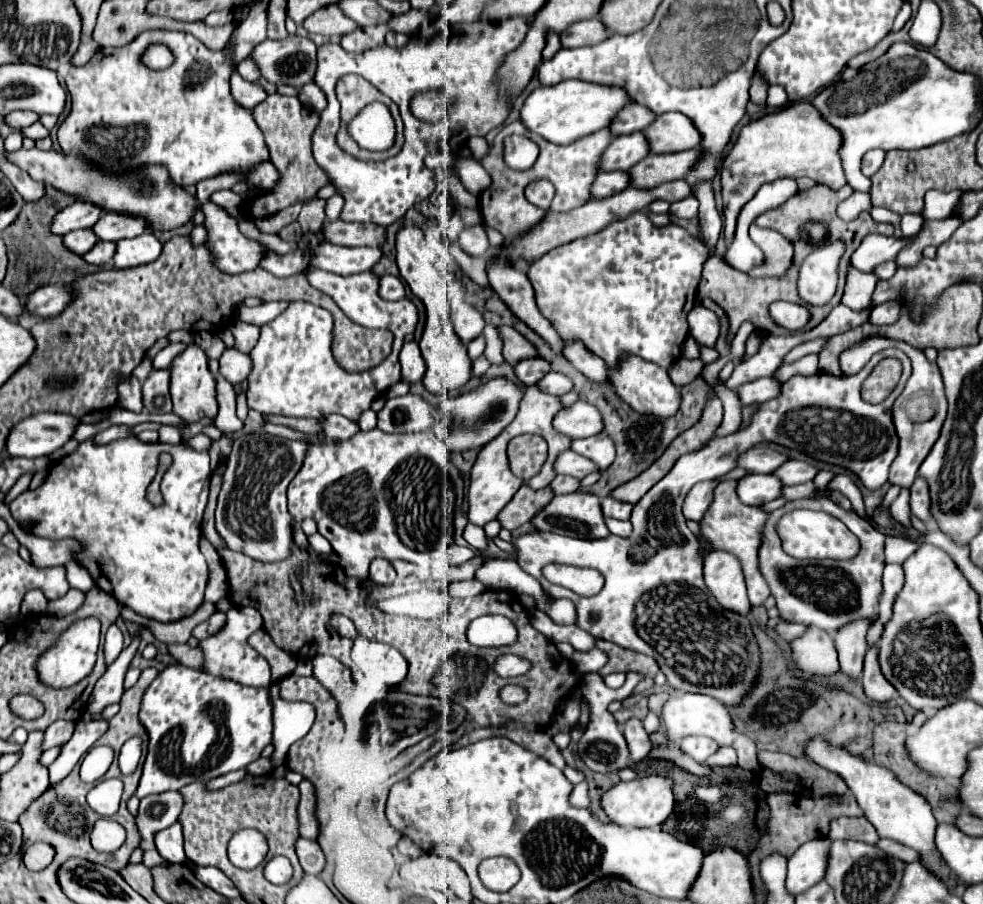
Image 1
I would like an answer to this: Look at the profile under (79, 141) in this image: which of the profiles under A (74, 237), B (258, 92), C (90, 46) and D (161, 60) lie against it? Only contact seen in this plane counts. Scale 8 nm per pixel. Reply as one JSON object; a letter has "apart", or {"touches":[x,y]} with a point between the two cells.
{"A":"apart","B":{"touches":[231,92]},"C":{"touches":[89,59]},"D":{"touches":[157,69]}}

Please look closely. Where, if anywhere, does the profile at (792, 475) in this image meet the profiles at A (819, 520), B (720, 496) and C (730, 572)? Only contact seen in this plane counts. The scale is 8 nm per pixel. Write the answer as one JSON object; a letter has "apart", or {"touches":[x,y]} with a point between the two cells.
{"A":"apart","B":"apart","C":"apart"}

